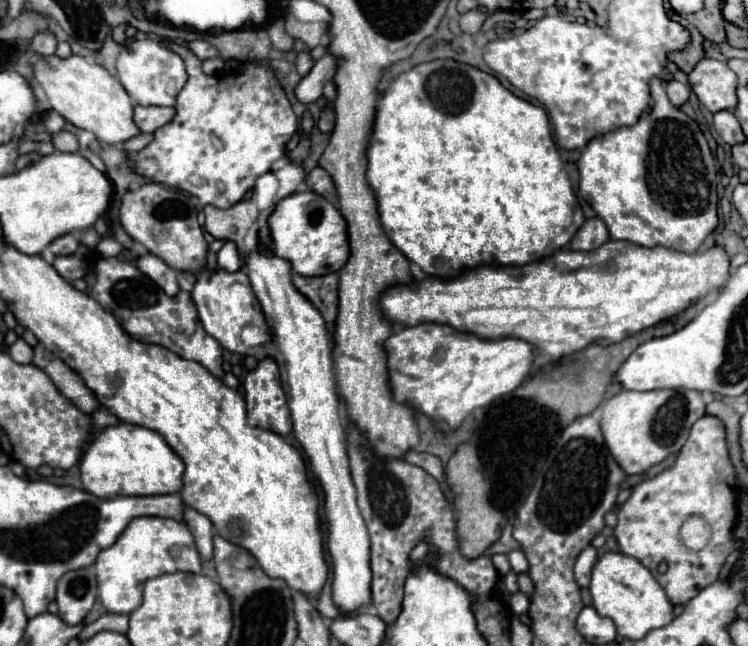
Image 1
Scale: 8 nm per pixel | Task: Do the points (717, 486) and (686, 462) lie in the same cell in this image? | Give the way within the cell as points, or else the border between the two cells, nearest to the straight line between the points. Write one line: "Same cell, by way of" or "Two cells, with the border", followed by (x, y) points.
Same cell, by way of (708, 464)

